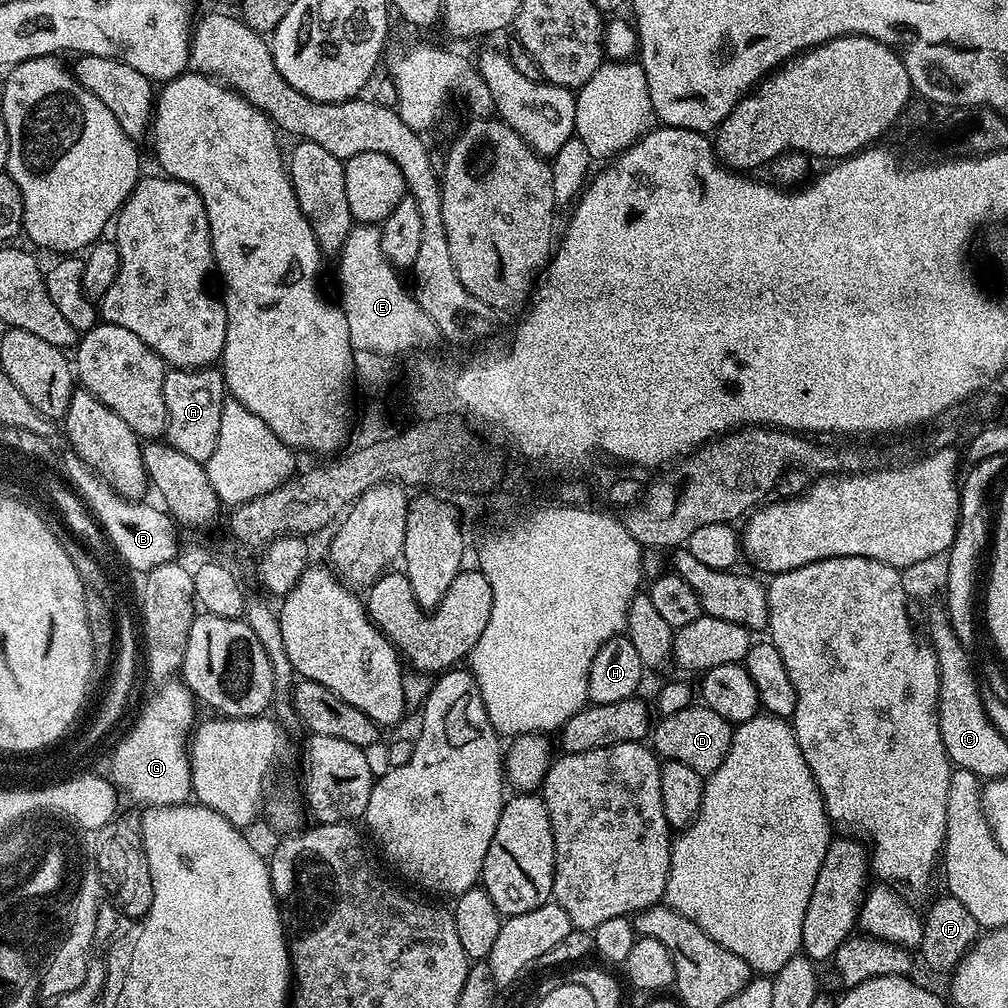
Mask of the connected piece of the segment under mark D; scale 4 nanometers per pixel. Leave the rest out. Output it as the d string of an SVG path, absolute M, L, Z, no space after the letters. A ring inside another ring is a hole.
M689 706L678 710L678 714L663 717L659 722L661 724L657 728L655 725L650 732L650 744L657 757L682 762L705 778L718 770L718 766L722 766L730 750L734 731L734 725L722 718L722 714L714 714L714 710L703 706Z

